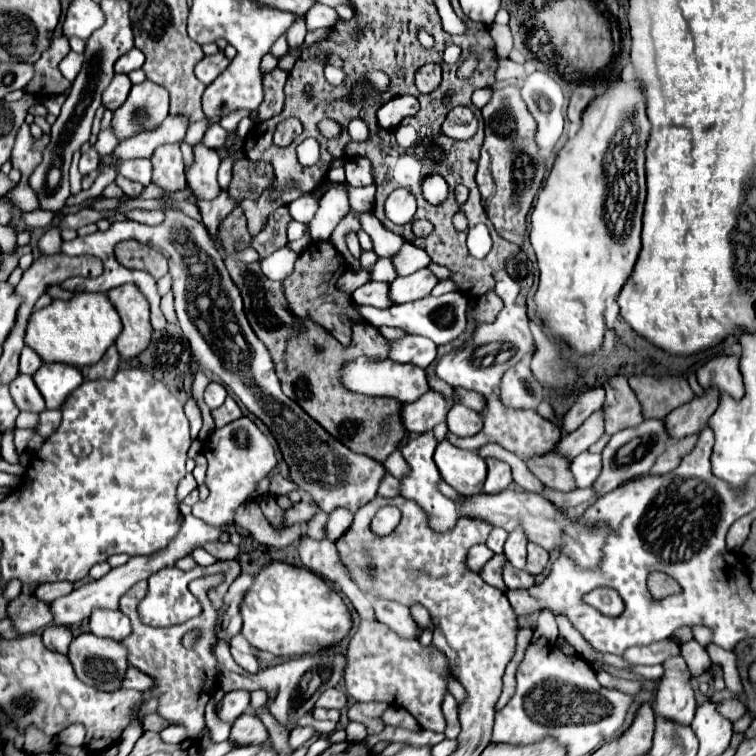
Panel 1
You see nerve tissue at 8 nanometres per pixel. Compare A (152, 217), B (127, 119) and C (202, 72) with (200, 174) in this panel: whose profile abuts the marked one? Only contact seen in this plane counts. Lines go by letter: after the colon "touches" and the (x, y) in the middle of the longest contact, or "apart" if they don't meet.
A: apart
B: apart
C: apart

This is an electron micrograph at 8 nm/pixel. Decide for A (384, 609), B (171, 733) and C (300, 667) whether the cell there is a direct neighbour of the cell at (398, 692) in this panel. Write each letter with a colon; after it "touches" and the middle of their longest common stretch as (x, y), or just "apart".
A: touches (408, 638)
B: apart
C: touches (344, 669)

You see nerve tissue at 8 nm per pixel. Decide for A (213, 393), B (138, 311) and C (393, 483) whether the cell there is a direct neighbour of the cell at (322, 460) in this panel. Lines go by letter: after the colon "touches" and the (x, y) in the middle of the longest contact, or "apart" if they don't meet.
A: touches (223, 384)
B: touches (141, 293)
C: touches (380, 483)

